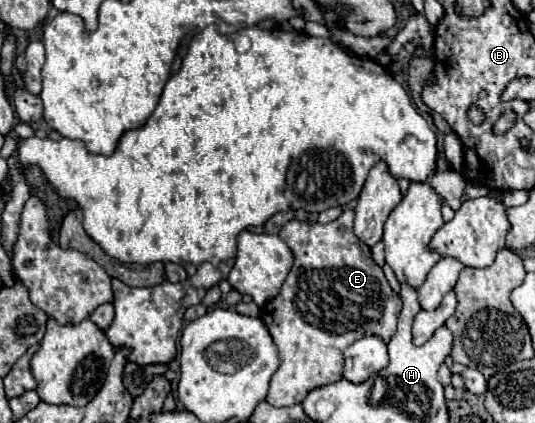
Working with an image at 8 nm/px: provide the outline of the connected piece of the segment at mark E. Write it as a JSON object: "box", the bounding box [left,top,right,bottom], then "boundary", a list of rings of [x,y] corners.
{"box":[261,208,401,406],"boundary":[[[345,208],[341,216],[329,224],[319,222],[297,222],[291,220],[279,230],[279,238],[291,248],[295,264],[283,282],[279,296],[269,300],[261,310],[261,320],[265,322],[275,346],[279,348],[281,366],[271,378],[267,402],[271,406],[293,406],[299,404],[313,388],[331,384],[343,376],[343,350],[363,336],[379,336],[389,342],[397,332],[397,318],[401,312],[401,298],[391,290],[381,266],[375,264],[371,250],[361,250],[363,242],[353,234],[351,208]]]}

